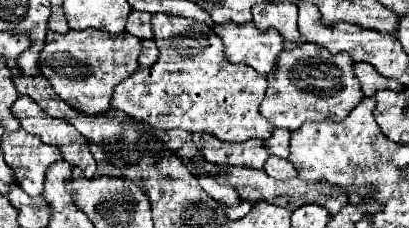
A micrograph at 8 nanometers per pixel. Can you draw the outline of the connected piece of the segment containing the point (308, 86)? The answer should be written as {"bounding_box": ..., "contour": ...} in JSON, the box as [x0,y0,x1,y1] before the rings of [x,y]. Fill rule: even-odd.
{"bounding_box":[259,43,363,131],"contour":[[[313,43],[287,47],[277,57],[277,67],[267,75],[269,87],[259,113],[273,125],[297,131],[303,123],[313,121],[343,121],[351,109],[363,99],[363,91],[353,73],[353,63],[347,55],[331,55]]]}

